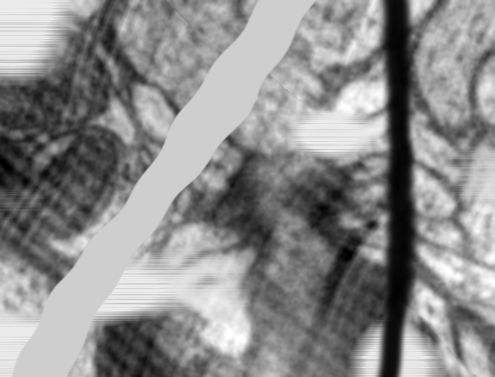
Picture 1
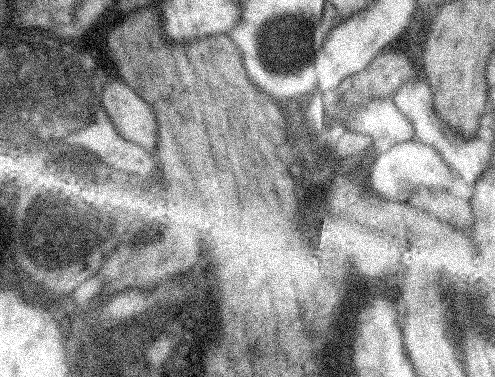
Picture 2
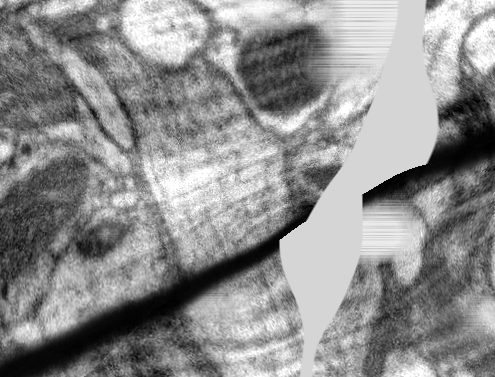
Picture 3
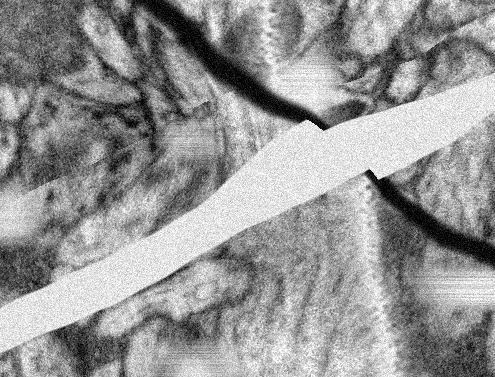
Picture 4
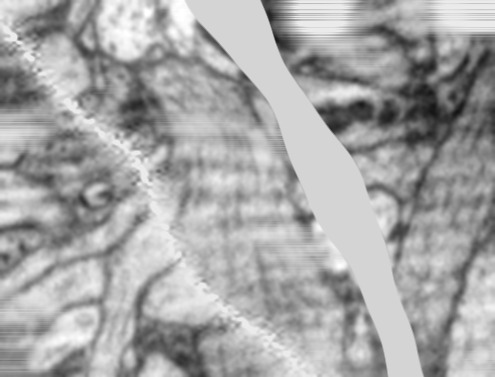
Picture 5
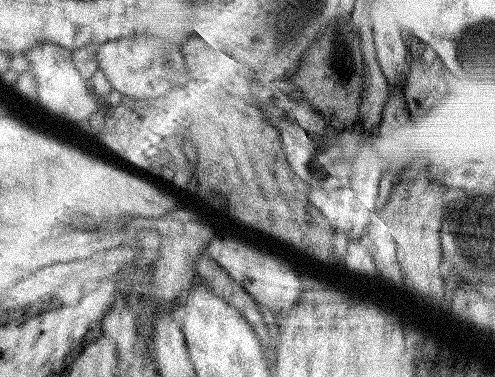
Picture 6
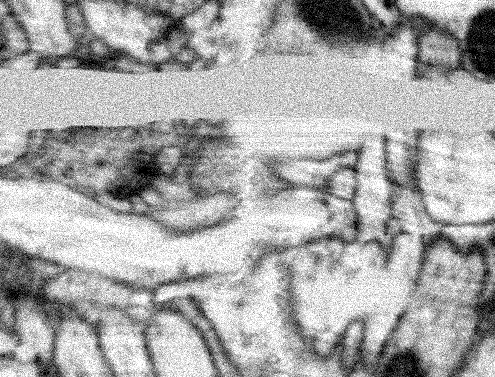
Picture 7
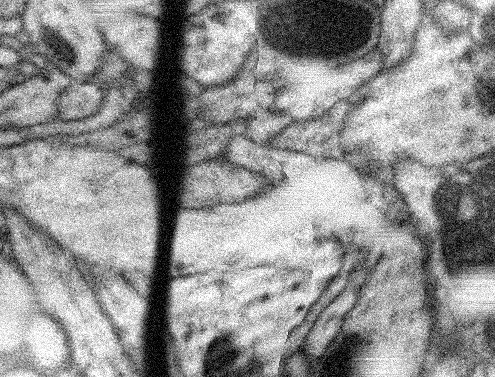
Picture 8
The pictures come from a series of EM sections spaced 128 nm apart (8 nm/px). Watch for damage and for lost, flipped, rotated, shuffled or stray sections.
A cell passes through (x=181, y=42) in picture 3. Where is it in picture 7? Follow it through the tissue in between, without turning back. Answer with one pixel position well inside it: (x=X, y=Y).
(x=149, y=38)

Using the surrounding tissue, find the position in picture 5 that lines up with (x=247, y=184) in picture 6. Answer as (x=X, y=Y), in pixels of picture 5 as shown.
(x=227, y=146)

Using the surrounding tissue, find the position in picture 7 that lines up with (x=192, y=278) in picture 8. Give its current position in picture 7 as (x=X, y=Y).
(x=192, y=283)

